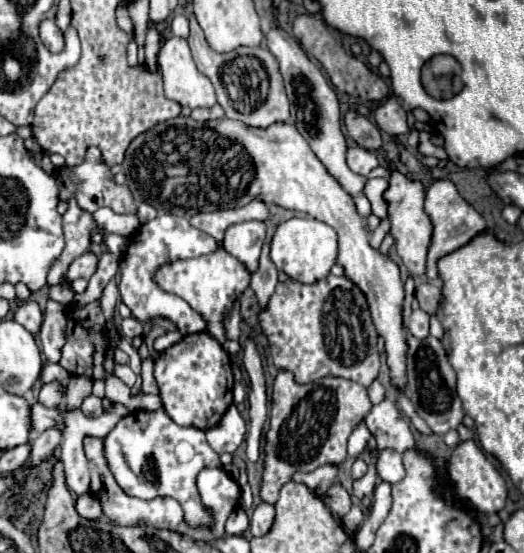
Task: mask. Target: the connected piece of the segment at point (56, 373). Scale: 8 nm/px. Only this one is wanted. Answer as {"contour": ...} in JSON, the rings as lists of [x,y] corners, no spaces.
{"contour":[[[46,361],[46,363],[42,365],[40,379],[42,379],[42,383],[48,383],[48,381],[56,381],[56,379],[58,379],[58,381],[62,381],[64,387],[66,387],[66,385],[68,385],[68,379],[70,379],[70,373],[66,373],[60,365]]]}

